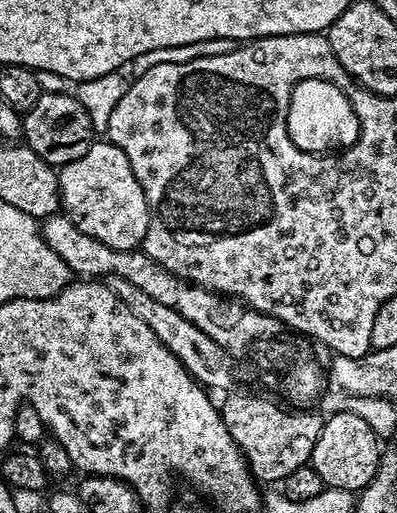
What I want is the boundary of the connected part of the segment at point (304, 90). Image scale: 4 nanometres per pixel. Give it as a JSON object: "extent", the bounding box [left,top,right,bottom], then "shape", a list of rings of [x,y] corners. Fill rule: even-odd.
{"extent":[287,79,359,153],"shape":[[[303,79],[293,89],[287,110],[287,132],[293,145],[302,151],[316,153],[335,153],[340,149],[352,147],[359,140],[359,118],[353,113],[353,105],[337,84],[320,79]]]}

